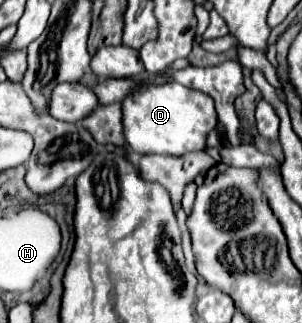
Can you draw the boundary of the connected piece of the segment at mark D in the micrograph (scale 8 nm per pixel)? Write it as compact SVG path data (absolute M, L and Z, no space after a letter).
M163 83L137 87L131 95L123 97L123 135L129 147L143 153L163 153L163 155L183 155L189 151L201 151L205 145L205 135L217 125L215 103L209 95L197 89L189 89L181 83Z

